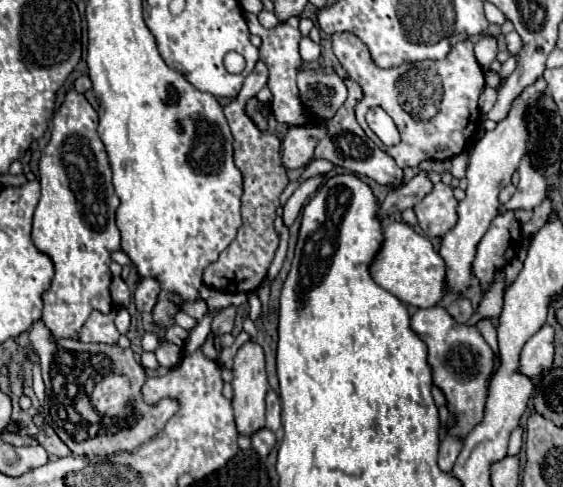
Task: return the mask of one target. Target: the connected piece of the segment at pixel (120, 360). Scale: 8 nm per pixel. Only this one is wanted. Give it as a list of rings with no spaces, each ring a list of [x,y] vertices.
[[[37,321],[29,339],[39,355],[45,381],[45,419],[73,455],[109,457],[119,451],[133,451],[157,437],[177,403],[165,399],[151,407],[141,401],[141,387],[147,379],[131,349],[105,343],[83,343],[75,339],[51,339],[43,321]]]

